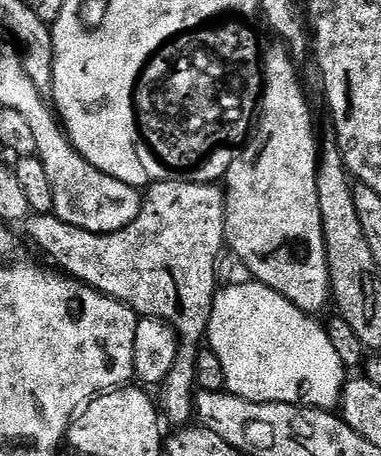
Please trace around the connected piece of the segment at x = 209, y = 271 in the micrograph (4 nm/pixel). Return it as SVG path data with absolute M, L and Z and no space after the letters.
M165 180L146 188L137 217L117 233L89 233L61 221L53 213L31 213L25 220L32 245L40 247L60 272L121 301L142 318L167 323L178 335L176 360L157 387L157 406L162 418L175 429L188 426L193 419L193 396L197 391L195 362L213 313L217 294L215 266L219 254L225 251L226 220L222 186Z

